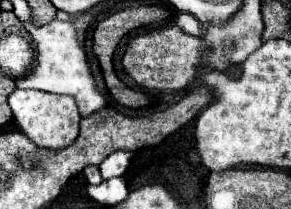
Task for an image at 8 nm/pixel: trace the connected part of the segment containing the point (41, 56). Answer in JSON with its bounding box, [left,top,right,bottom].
[17,17,107,117]

